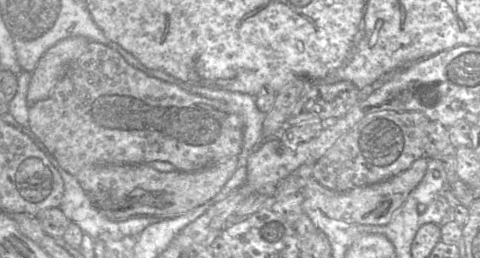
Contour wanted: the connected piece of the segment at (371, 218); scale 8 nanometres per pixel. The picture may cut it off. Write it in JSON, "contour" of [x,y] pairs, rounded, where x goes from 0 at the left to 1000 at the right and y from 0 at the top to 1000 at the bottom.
{"contour":[[[883,605],[833,674],[796,705],[750,721],[719,744],[704,744],[671,721],[652,686],[644,690],[627,736],[648,795],[665,806],[681,841],[729,864],[802,872],[821,822],[846,779],[850,756],[871,721],[890,659],[892,609]]]}

